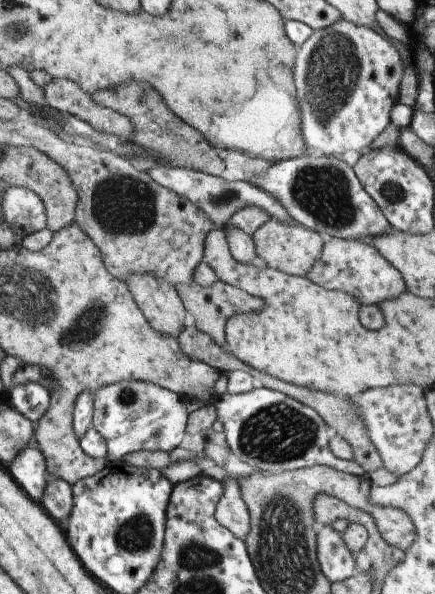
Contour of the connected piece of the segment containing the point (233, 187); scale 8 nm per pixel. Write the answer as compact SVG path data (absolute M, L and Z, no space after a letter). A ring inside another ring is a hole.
M152 166L146 172L154 182L168 190L172 190L180 198L184 198L187 202L194 204L214 224L214 228L224 225L234 212L244 208L244 206L256 206L256 208L264 210L270 216L270 219L276 218L280 222L288 222L290 220L288 212L284 210L282 204L278 204L278 200L274 200L270 194L258 190L256 186L252 186L246 181L228 181L200 171L172 166Z

